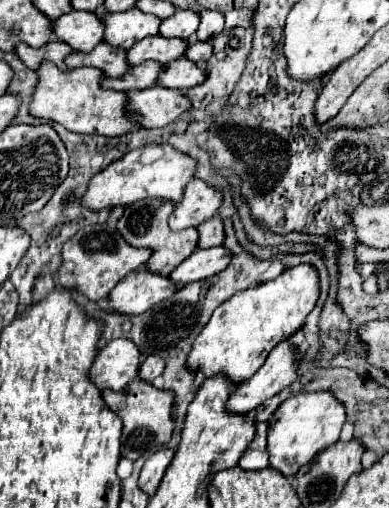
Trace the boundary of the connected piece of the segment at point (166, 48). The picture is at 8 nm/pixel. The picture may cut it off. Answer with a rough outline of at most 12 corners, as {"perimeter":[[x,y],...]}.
{"perimeter":[[162,35],[138,41],[128,53],[128,65],[156,61],[166,65],[186,51],[184,39]]}

